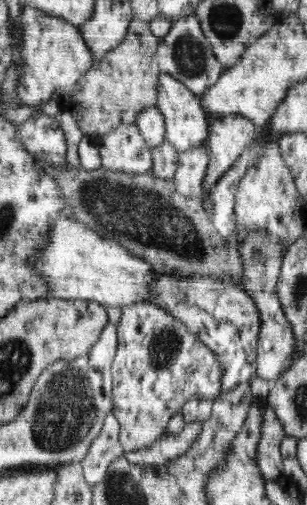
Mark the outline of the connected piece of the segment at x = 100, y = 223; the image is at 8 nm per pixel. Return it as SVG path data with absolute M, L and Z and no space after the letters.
M47 156L37 157L37 166L50 175L58 185L64 202L72 207L74 217L111 241L121 244L133 257L141 257L154 265L162 265L171 270L176 268L187 275L212 276L220 281L235 279L243 285L243 260L235 248L235 243L227 244L227 240L215 230L212 221L207 218L199 197L184 196L175 189L174 180L156 177L155 174L125 174L109 172L100 168L91 172L71 167L69 163L54 167L48 163Z

